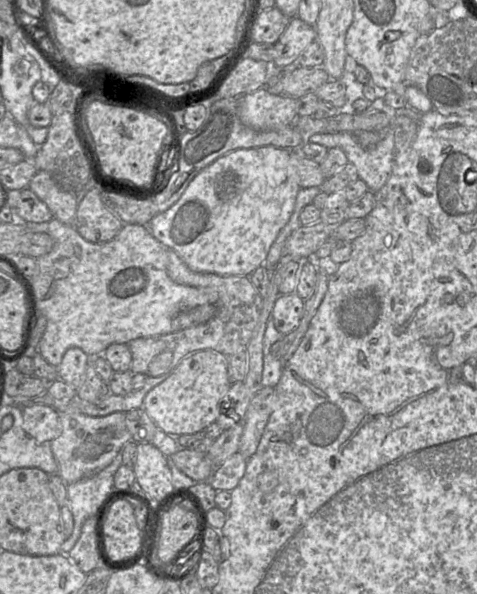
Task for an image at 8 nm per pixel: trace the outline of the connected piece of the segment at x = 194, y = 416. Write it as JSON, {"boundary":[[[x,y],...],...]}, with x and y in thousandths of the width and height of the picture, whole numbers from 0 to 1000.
{"boundary":[[[451,589],[411,591],[384,603],[342,643],[306,663],[298,689],[333,722],[363,736],[423,727],[455,709],[461,677],[482,648],[470,598]]]}

